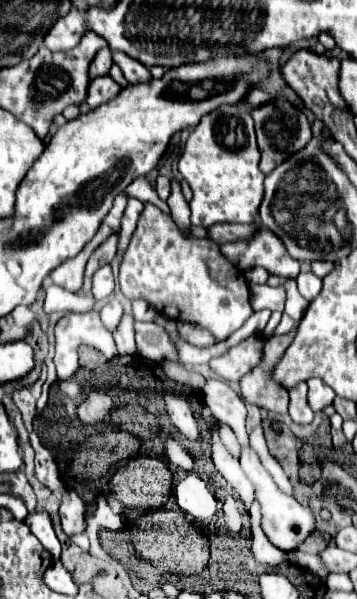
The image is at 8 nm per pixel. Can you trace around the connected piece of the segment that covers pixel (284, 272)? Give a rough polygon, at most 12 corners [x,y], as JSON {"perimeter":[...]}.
{"perimeter":[[261,229],[249,241],[219,247],[225,259],[247,271],[295,279],[301,263]]}

